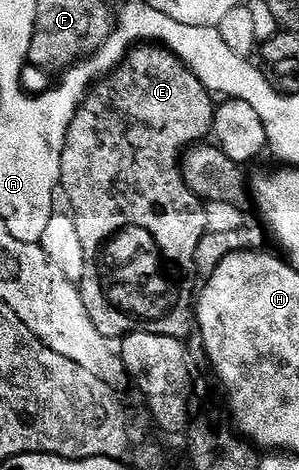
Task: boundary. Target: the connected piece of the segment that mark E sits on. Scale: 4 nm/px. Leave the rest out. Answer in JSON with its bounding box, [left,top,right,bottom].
[61,43,217,339]

